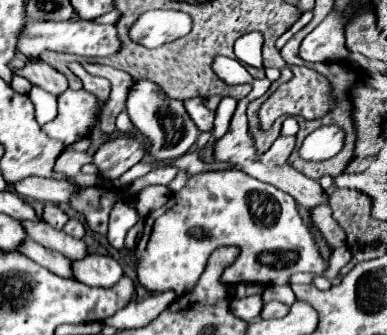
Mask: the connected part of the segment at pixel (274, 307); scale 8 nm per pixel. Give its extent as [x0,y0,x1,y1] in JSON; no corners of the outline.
[262,301,288,319]

